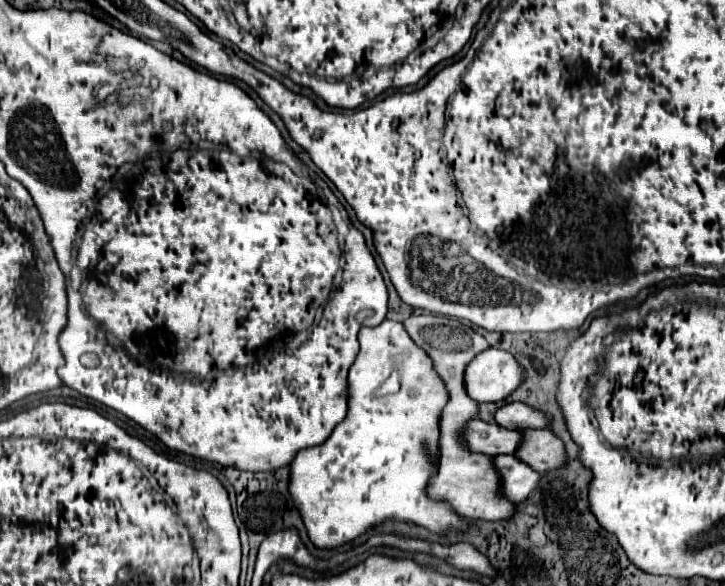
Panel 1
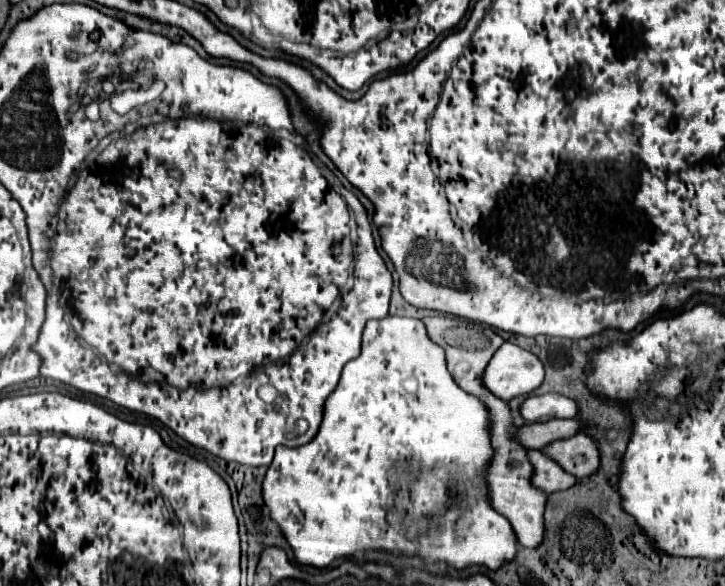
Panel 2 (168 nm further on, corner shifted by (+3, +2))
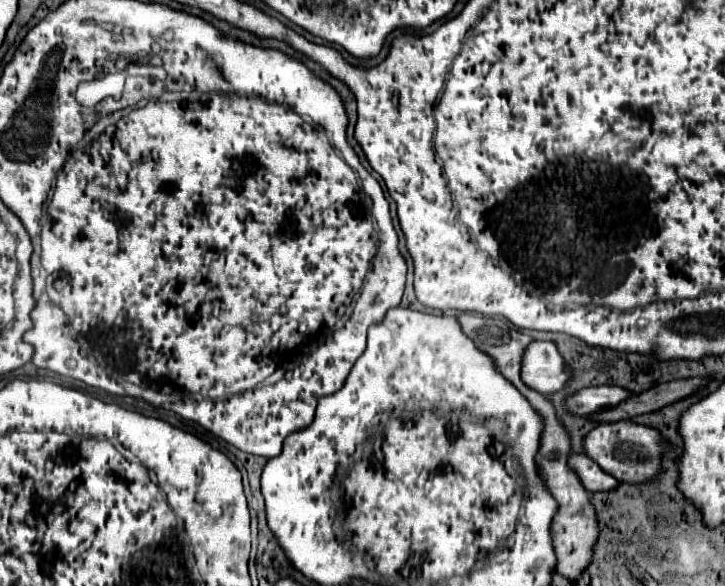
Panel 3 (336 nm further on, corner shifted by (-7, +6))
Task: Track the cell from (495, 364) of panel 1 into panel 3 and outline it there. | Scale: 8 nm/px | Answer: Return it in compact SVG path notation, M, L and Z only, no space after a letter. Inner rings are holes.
M534 340L522 354L520 378L528 388L550 394L568 382L570 372L552 342Z

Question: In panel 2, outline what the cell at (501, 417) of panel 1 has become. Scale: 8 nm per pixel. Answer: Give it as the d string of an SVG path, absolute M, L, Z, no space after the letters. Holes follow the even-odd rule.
M542 394L530 396L520 408L528 422L548 422L552 418L574 418L578 416L578 402L562 394Z

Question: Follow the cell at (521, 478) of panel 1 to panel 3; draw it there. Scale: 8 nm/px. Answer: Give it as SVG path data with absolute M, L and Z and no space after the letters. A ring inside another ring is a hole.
M570 454L568 456L568 468L576 472L576 476L580 478L582 486L588 488L590 492L600 492L600 490L612 490L612 486L616 486L616 478L612 478L610 474L602 472L600 466L596 462L592 462L588 456L584 454Z

